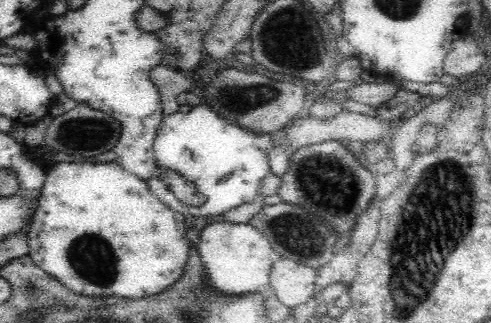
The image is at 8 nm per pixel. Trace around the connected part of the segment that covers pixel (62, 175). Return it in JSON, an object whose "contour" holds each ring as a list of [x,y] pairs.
{"contour":[[[58,158],[53,165],[50,165],[45,175],[45,183],[41,190],[40,204],[31,220],[28,228],[27,237],[29,244],[29,257],[32,262],[39,266],[44,272],[51,274],[58,279],[66,288],[72,292],[93,297],[113,296],[118,298],[137,299],[149,297],[163,291],[167,286],[180,278],[183,273],[185,262],[189,255],[189,246],[193,240],[189,226],[186,225],[186,217],[180,213],[172,212],[168,206],[158,201],[158,199],[150,192],[150,189],[140,178],[136,178],[134,174],[122,170],[117,162],[68,162],[64,158]]]}

